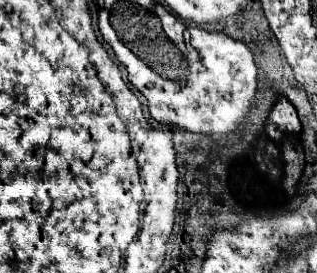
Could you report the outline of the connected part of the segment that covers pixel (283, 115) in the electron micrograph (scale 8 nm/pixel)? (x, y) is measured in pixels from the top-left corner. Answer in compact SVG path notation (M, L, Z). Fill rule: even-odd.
M279 97L275 107L271 109L267 135L275 143L281 143L287 135L301 135L301 121L297 117L297 111L285 97Z

